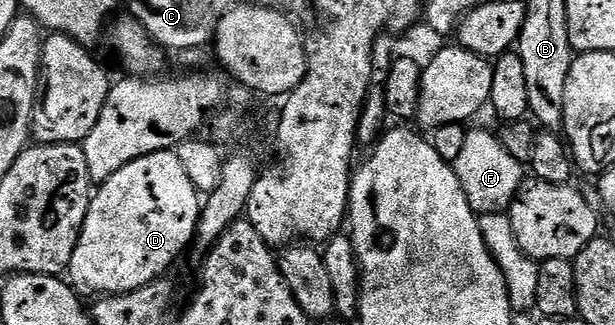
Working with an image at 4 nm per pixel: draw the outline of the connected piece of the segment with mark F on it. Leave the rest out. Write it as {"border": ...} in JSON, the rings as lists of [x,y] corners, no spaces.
{"border":[[[467,131],[463,149],[453,166],[468,202],[479,214],[505,213],[509,209],[511,201],[514,200],[515,193],[524,183],[523,161],[512,158],[512,154],[508,154],[508,150],[504,150],[501,139],[495,133],[493,136],[490,132]]]}

